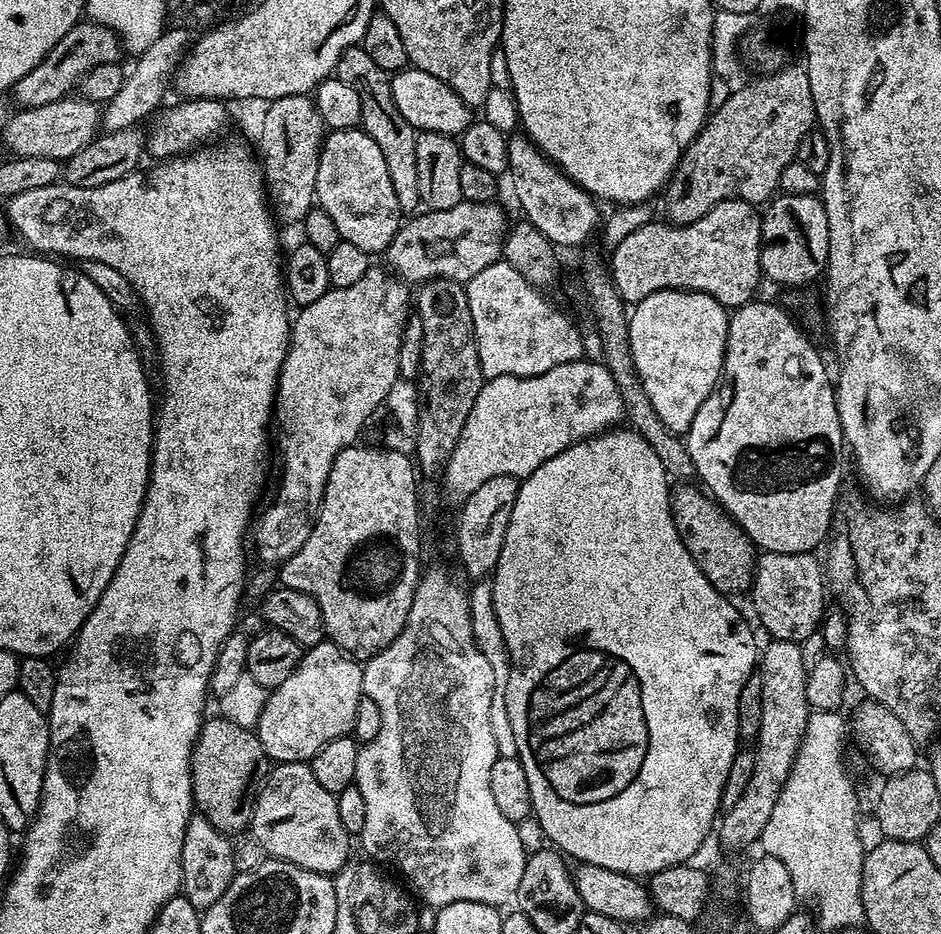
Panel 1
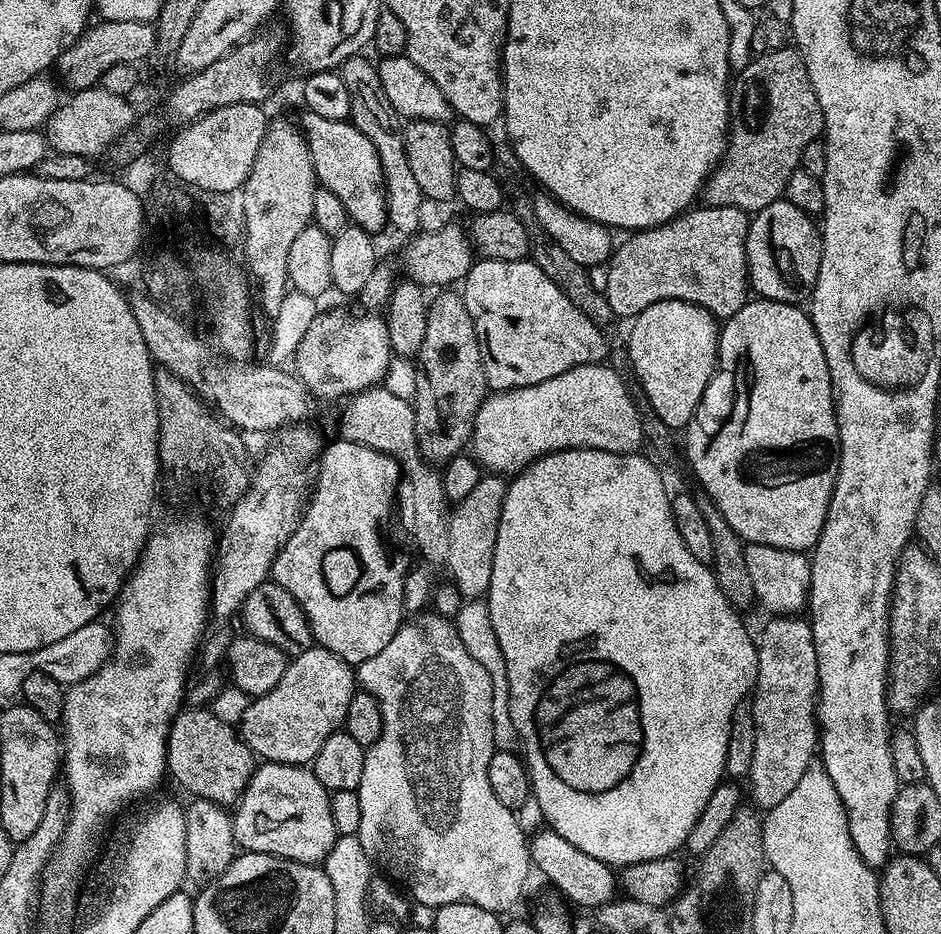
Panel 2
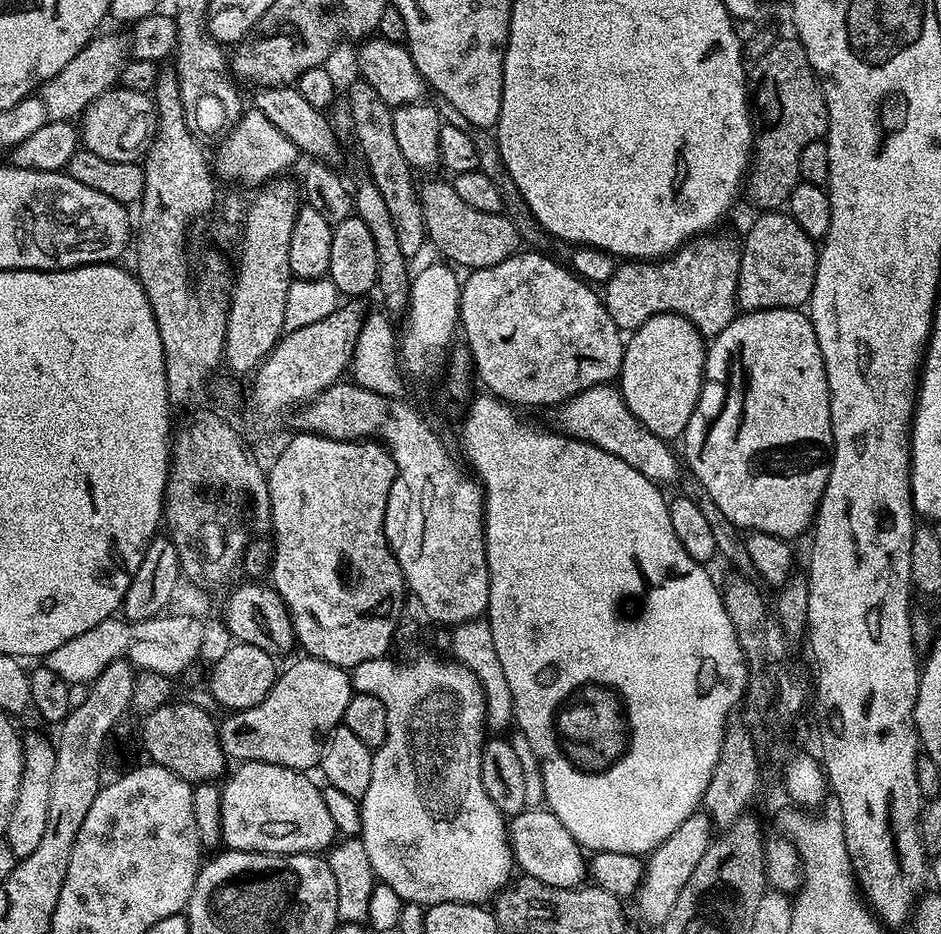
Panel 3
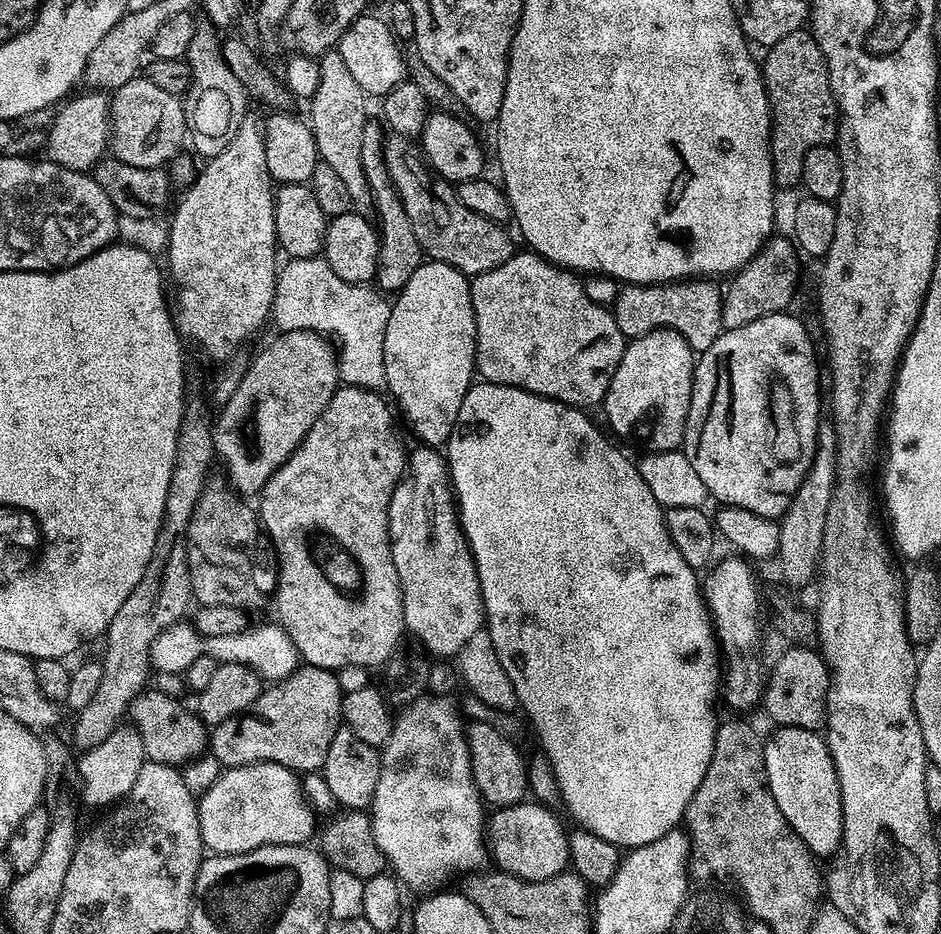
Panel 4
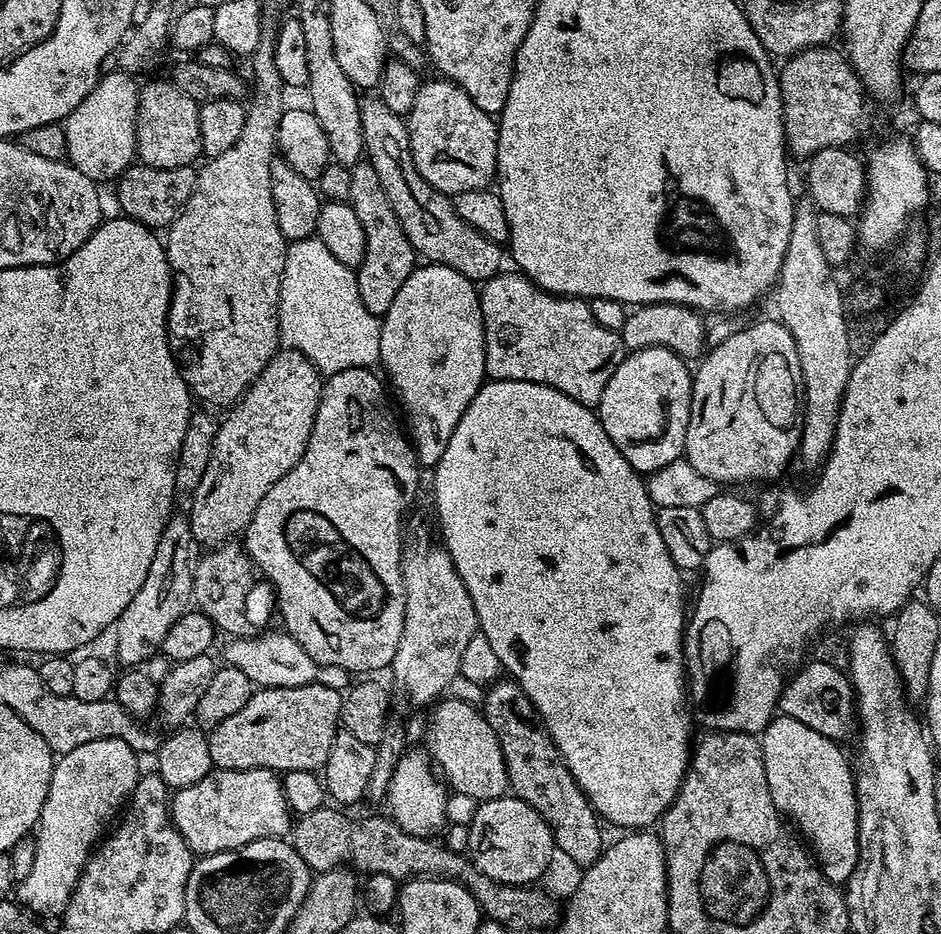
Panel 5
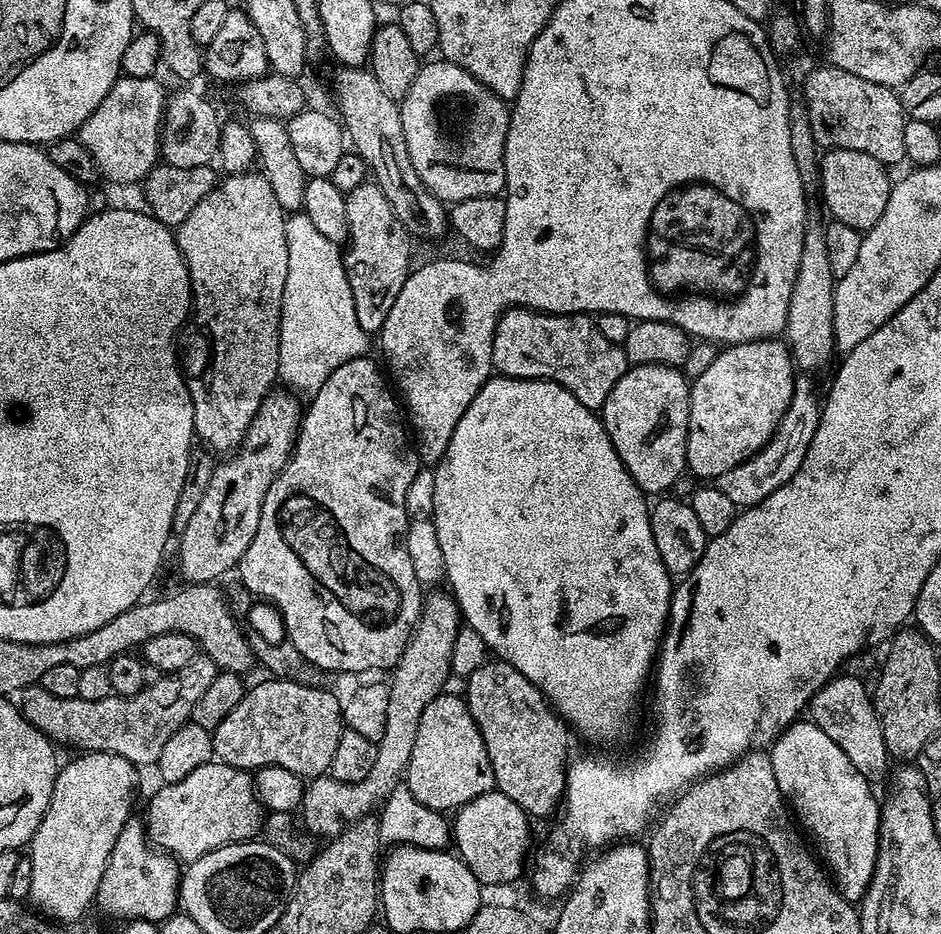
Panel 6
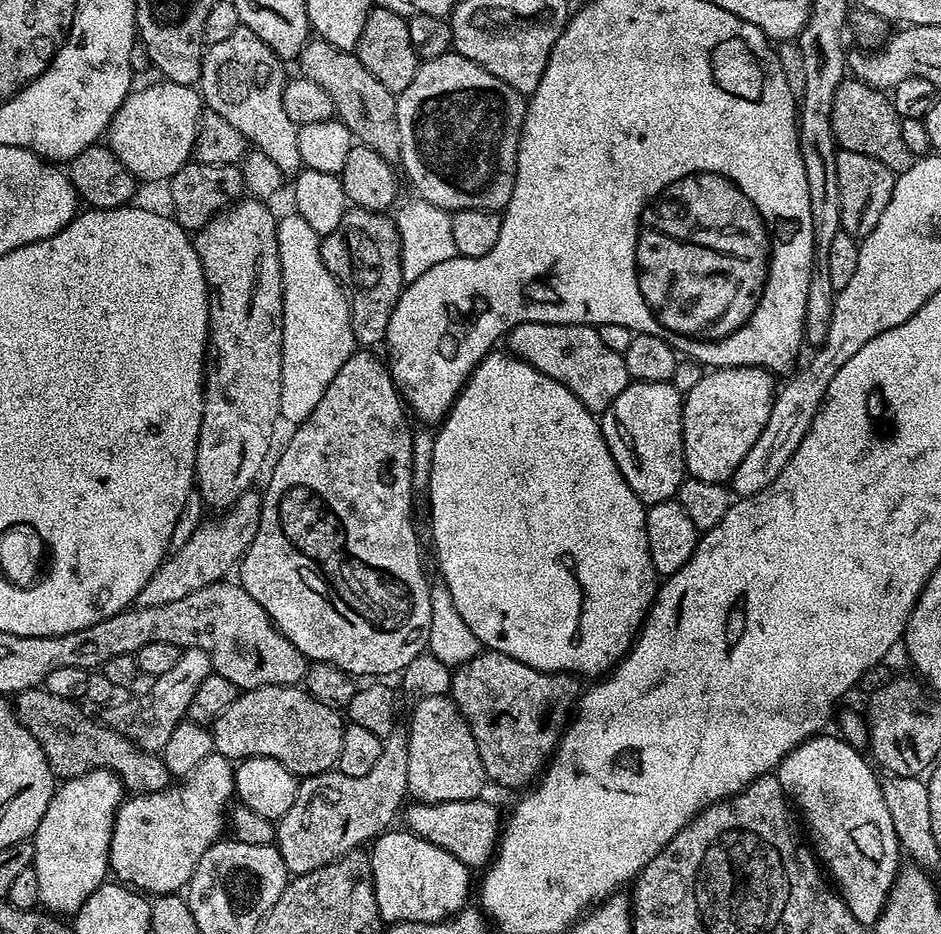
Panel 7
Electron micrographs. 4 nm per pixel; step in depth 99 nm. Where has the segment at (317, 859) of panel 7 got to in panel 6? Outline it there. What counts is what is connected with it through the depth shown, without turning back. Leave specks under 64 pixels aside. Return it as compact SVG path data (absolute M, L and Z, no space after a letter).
M447 591L444 592L423 597L420 621L416 623L416 629L412 631L406 650L400 655L400 661L391 669L386 734L382 734L378 742L374 767L370 769L370 774L353 784L338 782L332 775L325 774L315 777L305 787L304 801L300 803L298 816L302 821L303 831L313 837L336 837L356 820L368 813L375 813L394 790L394 786L405 777L410 754L414 750L414 737L418 735L418 718L422 718L422 710L426 710L426 706L430 706L430 702L434 702L434 698L444 691L444 683L452 674L454 642L462 627L460 607Z

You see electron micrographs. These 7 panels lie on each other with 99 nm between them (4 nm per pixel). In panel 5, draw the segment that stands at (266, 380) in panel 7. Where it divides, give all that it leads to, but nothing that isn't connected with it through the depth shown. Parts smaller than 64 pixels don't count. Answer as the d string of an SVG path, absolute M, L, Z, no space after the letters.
M265 23L260 29L260 41L250 57L256 85L250 88L252 101L247 101L238 142L234 142L234 146L223 154L211 157L208 165L197 171L196 185L186 206L166 229L168 265L179 279L181 276L188 283L192 291L188 304L173 302L168 305L168 335L178 345L178 360L193 397L197 401L205 400L208 406L235 404L255 382L258 374L262 374L282 344L278 310L289 241L284 239L282 230L278 230L270 174L270 166L278 152L276 139L280 116L286 107L286 88L276 65L277 35L275 23Z

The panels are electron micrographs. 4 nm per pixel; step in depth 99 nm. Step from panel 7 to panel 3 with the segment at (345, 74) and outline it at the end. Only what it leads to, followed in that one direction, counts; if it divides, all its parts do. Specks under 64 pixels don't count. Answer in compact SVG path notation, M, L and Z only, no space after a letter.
M447 179L428 180L419 185L418 191L427 243L431 247L433 244L445 256L441 256L445 261L461 264L464 270L498 266L498 262L516 255L521 247L518 230L507 216L482 214L482 210L474 210L474 206L466 206L466 202L454 194Z

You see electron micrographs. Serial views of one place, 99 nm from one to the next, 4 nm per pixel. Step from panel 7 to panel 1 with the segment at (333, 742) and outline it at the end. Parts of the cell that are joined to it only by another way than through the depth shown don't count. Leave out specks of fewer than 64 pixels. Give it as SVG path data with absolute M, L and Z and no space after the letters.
M331 642L315 644L313 648L307 649L304 657L298 662L294 674L290 674L290 678L286 678L286 682L282 682L277 688L271 689L266 698L266 704L262 706L262 712L258 718L254 731L258 738L258 742L262 742L262 750L264 751L265 757L276 764L298 764L311 761L312 756L318 754L318 750L322 750L322 746L326 746L326 742L334 742L334 738L342 738L351 733L352 727L354 726L354 713L358 710L358 702L363 695L364 669L361 661L349 656L348 653L340 649L337 644Z

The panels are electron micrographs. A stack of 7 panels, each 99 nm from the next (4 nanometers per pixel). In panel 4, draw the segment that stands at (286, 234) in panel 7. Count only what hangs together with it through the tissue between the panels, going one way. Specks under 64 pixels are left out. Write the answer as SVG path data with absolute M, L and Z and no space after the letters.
M323 255L310 258L289 259L288 265L279 269L276 278L276 297L272 303L271 323L277 324L280 332L290 330L310 330L329 338L340 336L338 343L338 363L340 378L345 385L353 388L383 389L386 385L386 366L384 365L384 335L386 322L390 322L391 303L375 287L367 284L351 284L338 278L334 270L324 261Z

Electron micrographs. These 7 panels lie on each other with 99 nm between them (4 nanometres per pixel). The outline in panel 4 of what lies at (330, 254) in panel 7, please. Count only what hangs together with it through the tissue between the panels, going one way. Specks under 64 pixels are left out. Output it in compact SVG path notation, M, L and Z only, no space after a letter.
M369 122L366 130L362 130L362 170L365 171L366 182L372 195L374 220L378 225L380 238L380 261L376 267L374 284L385 293L395 294L402 286L406 286L406 282L410 282L410 274L418 270L418 266L422 263L422 253L418 246L418 238L414 238L414 226L410 226L410 218L406 218L406 210L402 206L400 196L390 182L390 174L384 161L386 132L379 123L377 124Z

